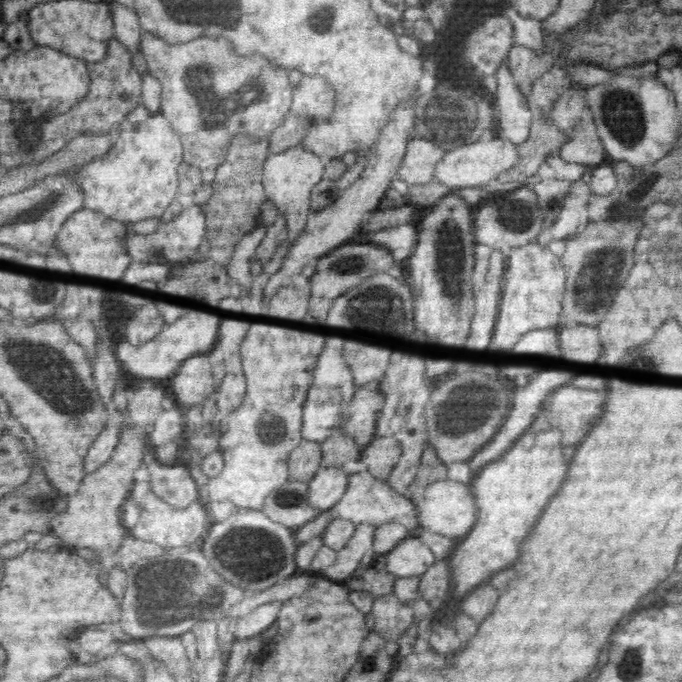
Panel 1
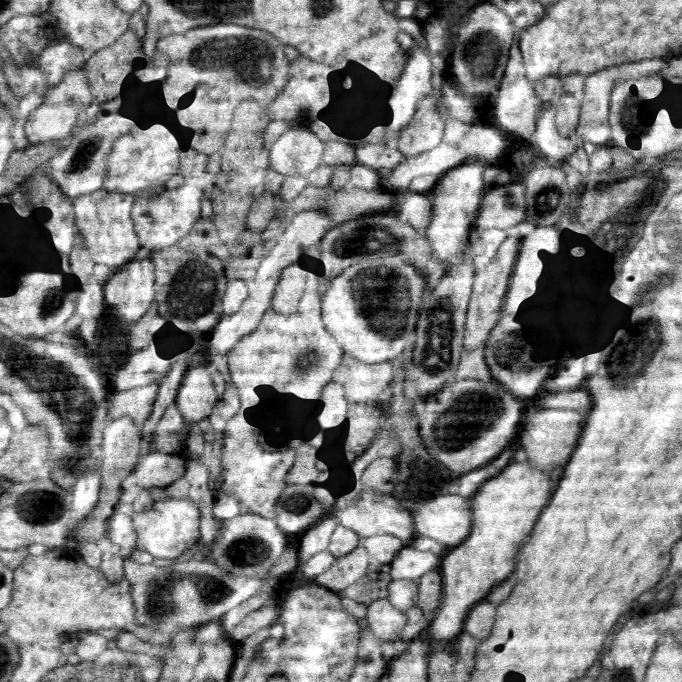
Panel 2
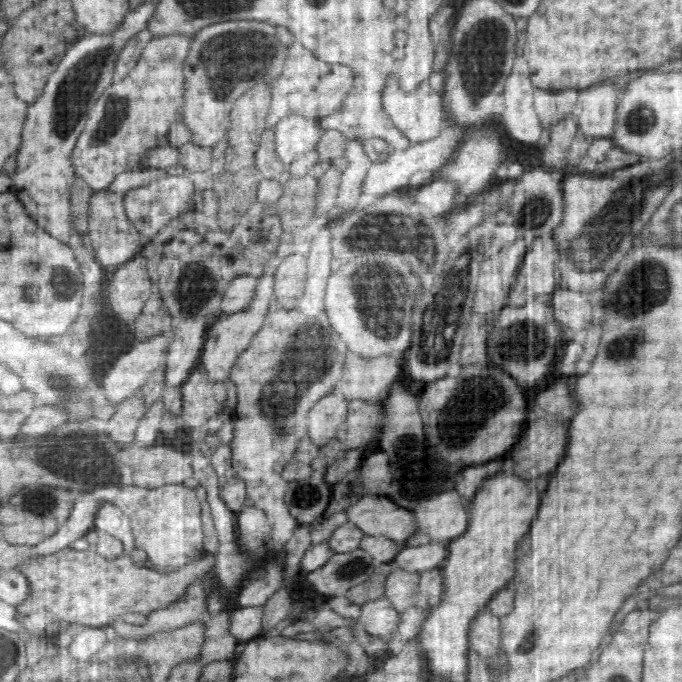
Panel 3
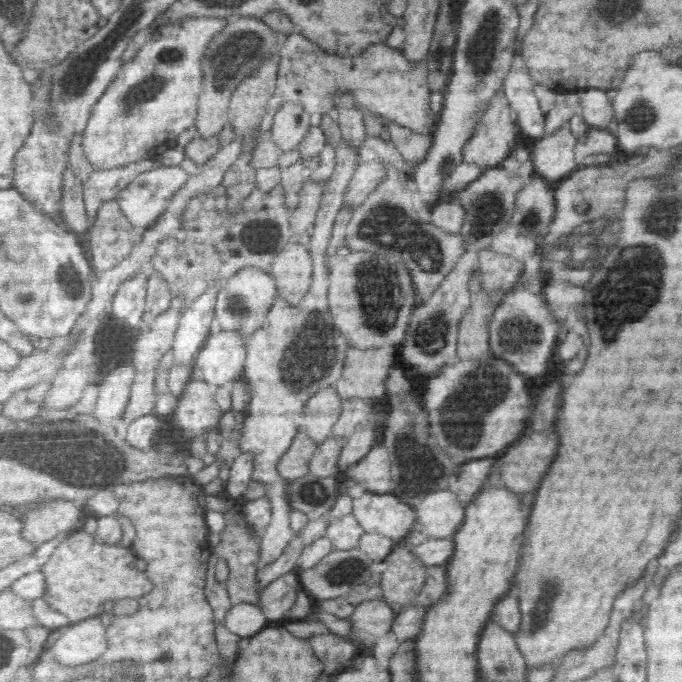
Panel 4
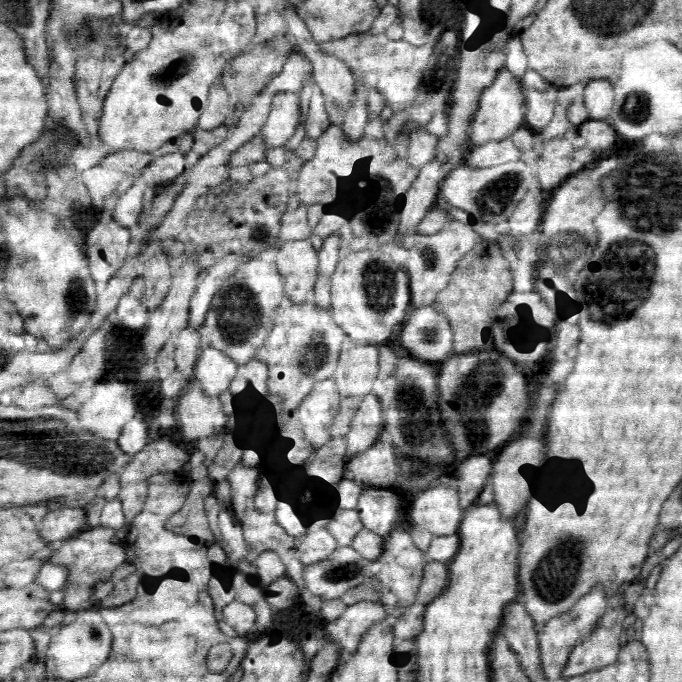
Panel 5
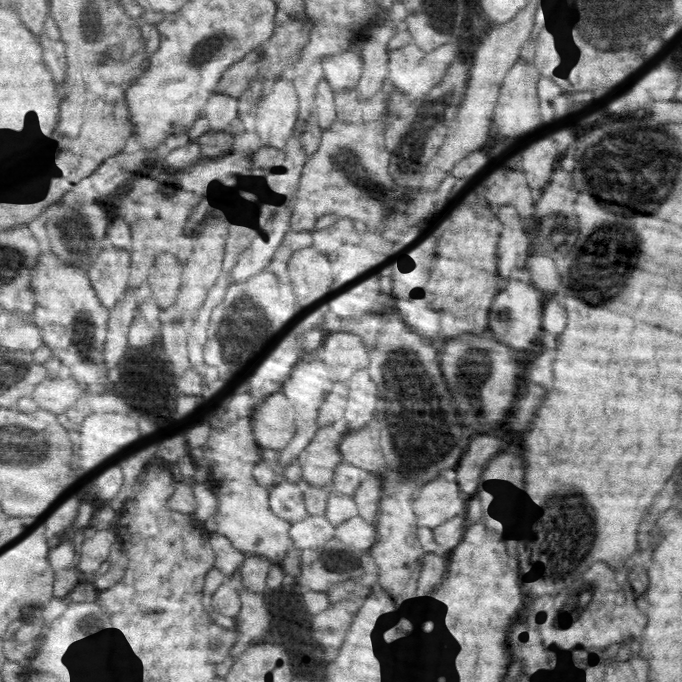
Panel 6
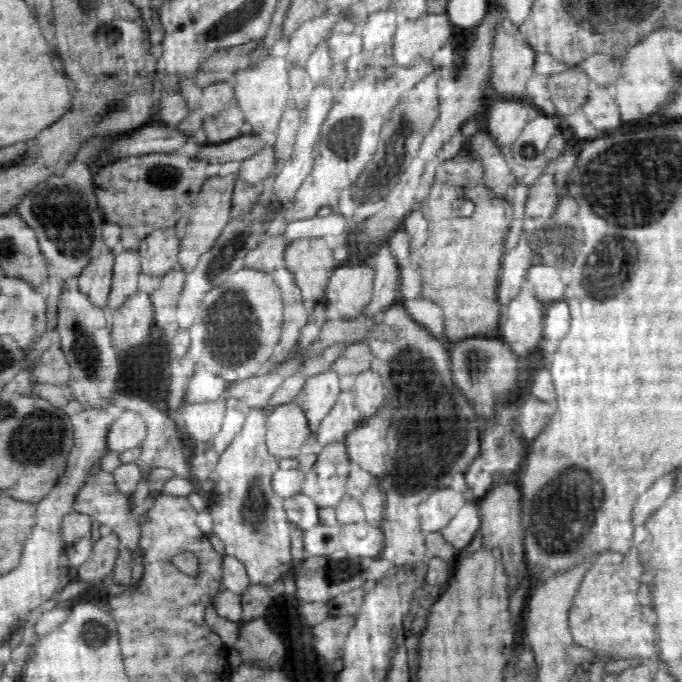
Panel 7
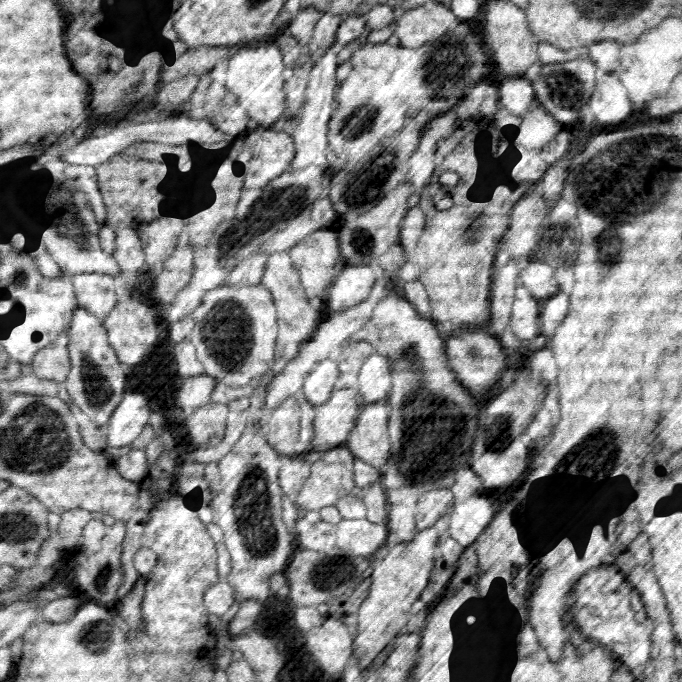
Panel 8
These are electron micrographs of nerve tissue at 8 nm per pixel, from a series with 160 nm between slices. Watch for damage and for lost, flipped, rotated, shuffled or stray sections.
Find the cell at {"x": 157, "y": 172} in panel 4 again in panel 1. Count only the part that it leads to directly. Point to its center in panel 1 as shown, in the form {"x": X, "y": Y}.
{"x": 178, "y": 240}

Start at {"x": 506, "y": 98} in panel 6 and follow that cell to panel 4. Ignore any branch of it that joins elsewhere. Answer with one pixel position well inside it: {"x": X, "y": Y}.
{"x": 490, "y": 144}

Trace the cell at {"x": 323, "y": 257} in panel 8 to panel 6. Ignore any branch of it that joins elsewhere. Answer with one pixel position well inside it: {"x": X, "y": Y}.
{"x": 310, "y": 273}

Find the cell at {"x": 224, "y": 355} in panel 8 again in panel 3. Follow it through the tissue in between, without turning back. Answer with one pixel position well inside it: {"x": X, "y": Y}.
{"x": 242, "y": 289}

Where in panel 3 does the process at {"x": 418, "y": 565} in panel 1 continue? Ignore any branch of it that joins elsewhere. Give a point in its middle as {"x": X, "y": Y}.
{"x": 420, "y": 559}

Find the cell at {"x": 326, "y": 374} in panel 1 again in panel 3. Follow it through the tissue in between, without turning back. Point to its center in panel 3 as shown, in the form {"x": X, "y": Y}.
{"x": 323, "y": 420}

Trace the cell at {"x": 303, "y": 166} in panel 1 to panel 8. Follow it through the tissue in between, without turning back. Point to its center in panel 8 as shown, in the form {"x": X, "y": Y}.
{"x": 256, "y": 77}

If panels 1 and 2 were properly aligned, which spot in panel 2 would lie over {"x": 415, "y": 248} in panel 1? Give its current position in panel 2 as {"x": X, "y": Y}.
{"x": 417, "y": 233}

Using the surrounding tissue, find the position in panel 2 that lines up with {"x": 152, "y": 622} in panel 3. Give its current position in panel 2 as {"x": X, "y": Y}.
{"x": 152, "y": 622}

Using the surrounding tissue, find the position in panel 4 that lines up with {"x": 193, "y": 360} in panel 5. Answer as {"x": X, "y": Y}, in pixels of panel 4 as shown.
{"x": 193, "y": 360}

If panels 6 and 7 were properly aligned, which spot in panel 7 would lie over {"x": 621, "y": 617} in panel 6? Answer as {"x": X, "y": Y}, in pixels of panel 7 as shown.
{"x": 623, "y": 620}

